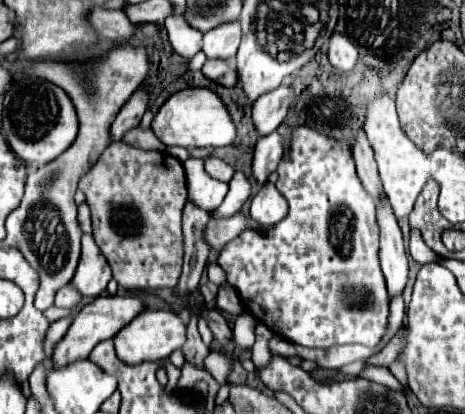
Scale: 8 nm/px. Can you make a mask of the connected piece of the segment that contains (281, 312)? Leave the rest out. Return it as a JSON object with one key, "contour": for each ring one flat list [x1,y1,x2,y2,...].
{"contour":[[303,126,295,128,293,138,291,138,291,158,289,158,289,162,281,162,277,172,279,172,277,190,287,198,289,212,273,228,267,228,267,230,251,230,249,228,221,250,221,258,217,262,223,266,223,270,227,270,227,282,237,288,239,296,245,302,247,312,253,318,257,318,261,324,265,324,271,332,285,336,287,340,291,340,295,344,313,346,313,348,327,348,331,344,375,346,387,328,389,300,387,300,387,290,385,290,385,278,379,268,379,224,377,224,377,216,375,216,375,202,363,190,363,186,355,174,355,162,353,162,349,146,343,146,341,142,331,142,331,138,323,138,323,134,315,134,315,130,307,130]]}

